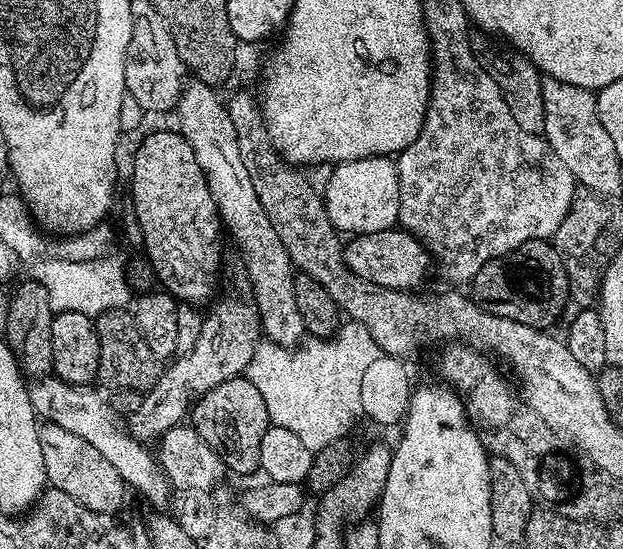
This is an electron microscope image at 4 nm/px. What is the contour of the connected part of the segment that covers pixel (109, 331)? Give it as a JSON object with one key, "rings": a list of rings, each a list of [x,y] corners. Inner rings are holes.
{"rings":[[[127,309],[110,310],[95,315],[98,332],[98,372],[99,385],[109,386],[109,391],[120,389],[136,389],[148,391],[160,379],[162,362],[150,352],[150,344],[142,340],[142,332],[138,332],[135,317]],[[128,313],[128,314],[127,314]]]}

